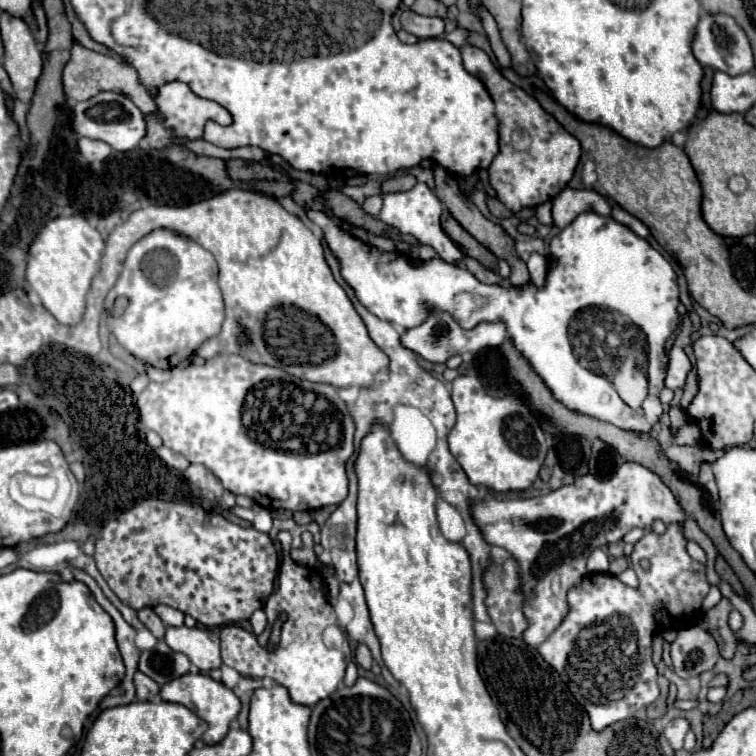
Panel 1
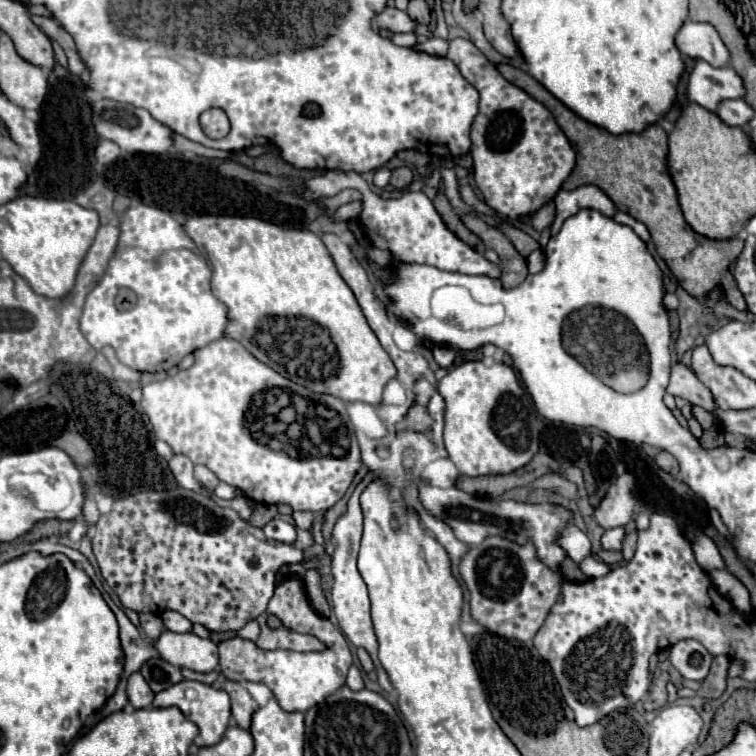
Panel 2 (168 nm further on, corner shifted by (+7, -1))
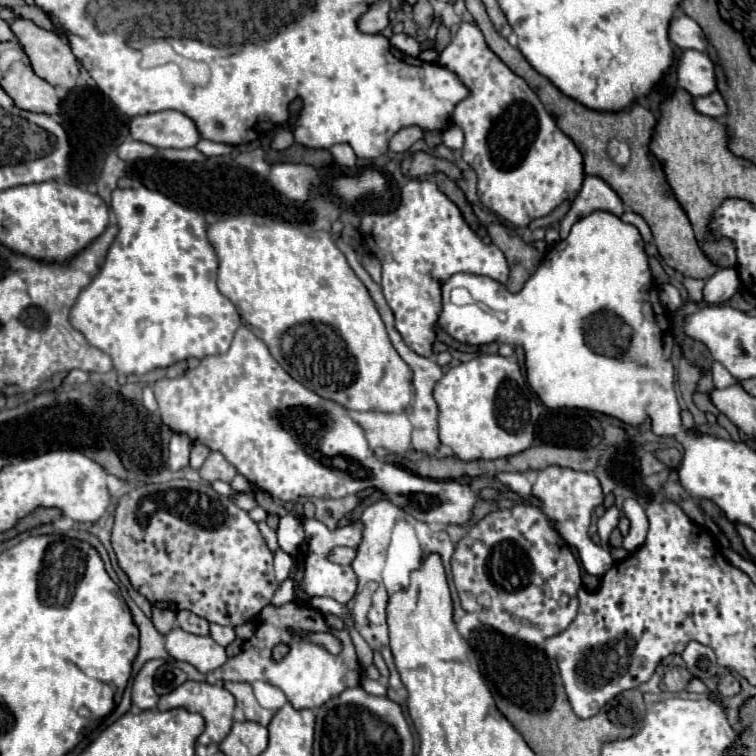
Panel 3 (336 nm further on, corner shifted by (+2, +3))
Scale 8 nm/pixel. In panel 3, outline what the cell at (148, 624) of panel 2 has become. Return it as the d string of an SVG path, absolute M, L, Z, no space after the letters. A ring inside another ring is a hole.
M154 608L152 610L152 622L158 628L158 632L168 634L174 626L176 626L176 612L174 610L162 610L162 608Z

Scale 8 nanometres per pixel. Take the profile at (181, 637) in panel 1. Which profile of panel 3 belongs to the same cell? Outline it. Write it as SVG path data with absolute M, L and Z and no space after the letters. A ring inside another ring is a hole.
M174 628L166 634L166 650L174 660L188 662L202 674L214 672L228 660L226 650L210 636L196 636L182 628Z

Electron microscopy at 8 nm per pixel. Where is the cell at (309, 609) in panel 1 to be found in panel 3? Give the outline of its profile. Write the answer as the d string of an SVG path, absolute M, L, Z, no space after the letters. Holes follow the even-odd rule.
M288 602L280 608L270 608L270 614L266 620L258 626L256 634L244 642L242 654L230 658L222 668L214 672L218 680L232 680L232 682L268 682L272 686L278 686L288 702L296 710L304 708L320 708L326 700L338 696L338 692L360 686L360 664L354 652L354 644L350 640L348 630L332 630L324 616L314 610L314 608L304 608L294 602ZM308 632L330 632L342 642L342 652L340 654L330 654L324 646L308 642L306 634ZM276 644L288 644L290 652L284 660L274 662L272 660L272 648Z

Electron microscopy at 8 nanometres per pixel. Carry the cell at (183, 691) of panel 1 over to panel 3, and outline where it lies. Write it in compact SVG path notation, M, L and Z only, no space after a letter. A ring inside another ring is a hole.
M188 680L186 684L178 686L176 690L172 690L170 694L164 694L158 702L158 710L172 710L172 708L184 708L188 712L196 712L204 718L205 729L199 736L198 743L209 745L211 743L220 744L230 728L232 728L232 712L234 712L234 696L230 696L230 692L226 692L226 688L220 686L212 686L208 682L192 682Z

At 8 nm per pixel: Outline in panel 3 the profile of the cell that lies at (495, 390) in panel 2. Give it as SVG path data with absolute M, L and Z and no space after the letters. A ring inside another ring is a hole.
M484 354L450 368L434 384L434 400L438 404L440 442L462 460L492 460L526 450L542 410L542 402L528 386L520 364L500 354Z

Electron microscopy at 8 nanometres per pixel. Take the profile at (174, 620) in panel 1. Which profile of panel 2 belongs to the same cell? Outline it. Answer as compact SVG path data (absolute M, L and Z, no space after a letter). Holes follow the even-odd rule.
M167 610L161 614L161 620L163 620L165 628L171 632L191 632L191 622L185 616L181 616L179 612Z

